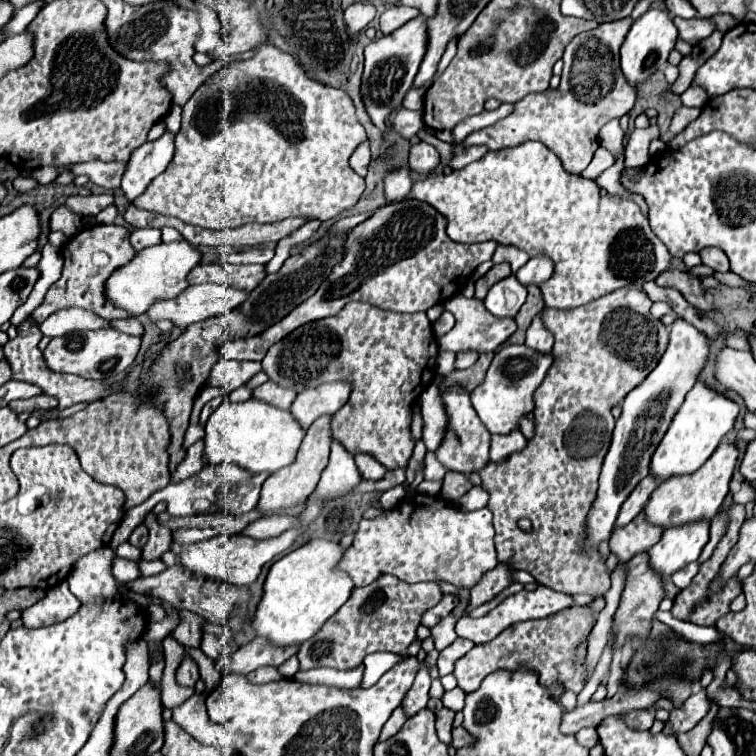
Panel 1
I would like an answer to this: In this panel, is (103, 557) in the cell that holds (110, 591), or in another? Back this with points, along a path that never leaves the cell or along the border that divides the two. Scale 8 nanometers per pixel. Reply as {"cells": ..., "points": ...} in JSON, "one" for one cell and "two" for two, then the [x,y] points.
{"cells":"one","points":[[105,574]]}

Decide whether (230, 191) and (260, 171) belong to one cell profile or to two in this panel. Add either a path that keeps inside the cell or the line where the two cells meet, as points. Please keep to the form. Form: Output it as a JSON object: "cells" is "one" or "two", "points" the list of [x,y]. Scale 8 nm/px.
{"cells":"one","points":[[246,183]]}

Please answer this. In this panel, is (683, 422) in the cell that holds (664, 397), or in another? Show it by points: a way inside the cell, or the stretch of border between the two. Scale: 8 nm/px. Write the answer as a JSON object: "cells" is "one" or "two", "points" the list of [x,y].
{"cells":"two","points":[[650,473],[652,455],[667,433],[675,414],[683,405],[689,390],[698,381]]}

